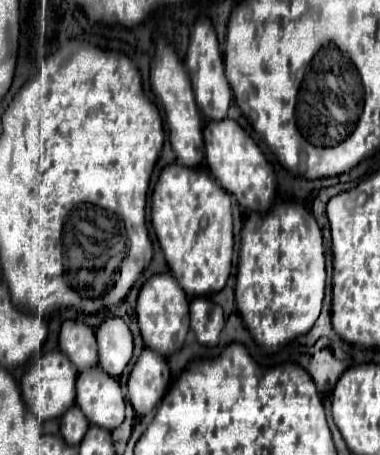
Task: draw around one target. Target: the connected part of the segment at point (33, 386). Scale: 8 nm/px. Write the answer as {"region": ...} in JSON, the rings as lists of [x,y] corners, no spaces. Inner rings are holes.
{"region":[[[51,350],[47,354],[43,354],[39,360],[35,360],[21,378],[21,394],[23,394],[23,400],[29,408],[29,412],[37,420],[59,418],[71,404],[75,404],[77,374],[79,374],[79,370],[59,350]]]}

